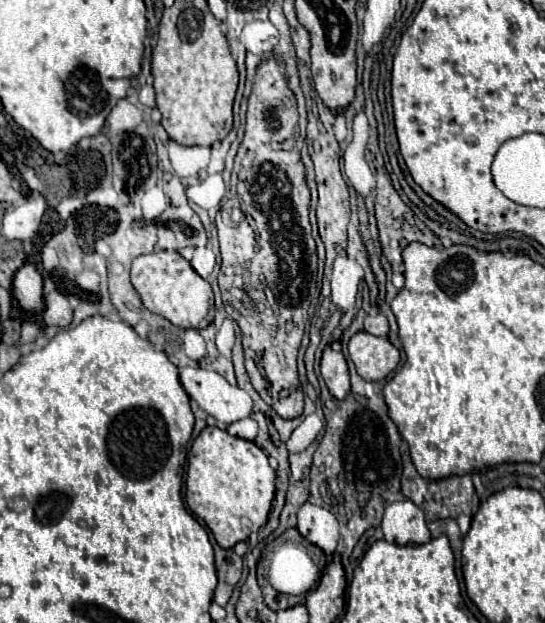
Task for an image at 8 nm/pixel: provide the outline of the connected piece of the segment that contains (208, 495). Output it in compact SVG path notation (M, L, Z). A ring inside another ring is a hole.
M206 427L194 439L188 453L188 473L186 473L186 503L192 513L210 527L214 539L222 549L232 549L238 541L246 541L252 531L260 529L270 511L274 499L274 469L268 463L268 455L256 447L256 443L232 437L218 427Z

